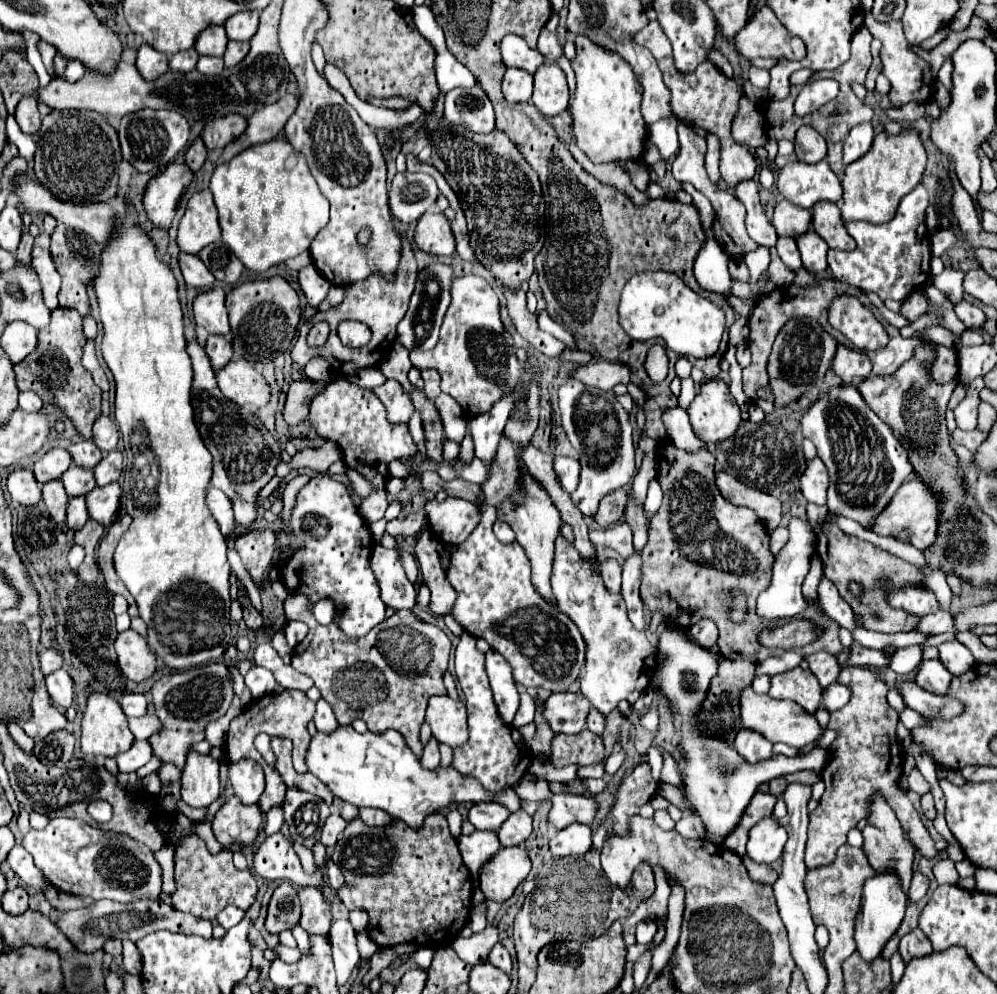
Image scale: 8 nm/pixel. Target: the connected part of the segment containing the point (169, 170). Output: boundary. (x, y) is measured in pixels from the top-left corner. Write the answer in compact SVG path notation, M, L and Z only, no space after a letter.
M172 162L162 172L152 176L144 192L144 208L154 226L170 228L178 200L190 182L192 170L180 162Z

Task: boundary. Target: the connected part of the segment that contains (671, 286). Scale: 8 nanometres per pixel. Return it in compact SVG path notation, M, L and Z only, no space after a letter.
M640 272L622 290L620 324L630 338L662 338L664 346L680 356L710 358L716 354L724 332L724 312L690 290L676 274Z

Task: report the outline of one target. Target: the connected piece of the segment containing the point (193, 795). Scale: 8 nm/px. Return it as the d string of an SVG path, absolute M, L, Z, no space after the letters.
M190 752L182 770L182 800L194 808L210 806L222 792L220 764L210 754Z

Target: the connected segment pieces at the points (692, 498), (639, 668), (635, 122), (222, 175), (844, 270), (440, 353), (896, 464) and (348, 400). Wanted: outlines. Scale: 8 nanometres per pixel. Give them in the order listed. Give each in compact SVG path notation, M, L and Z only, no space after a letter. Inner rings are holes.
M664 440L658 448L658 482L664 492L664 500L656 516L652 518L648 544L644 546L644 568L642 568L642 584L640 584L640 596L642 602L650 610L662 610L666 624L676 624L682 628L692 626L700 618L714 618L714 622L720 628L717 645L724 658L744 658L748 662L762 662L772 654L770 648L762 646L758 642L758 634L762 628L768 626L768 621L754 616L754 604L758 592L762 592L772 578L772 562L774 556L768 552L768 534L762 524L762 520L756 516L750 508L734 506L732 502L726 502L714 482L714 454L708 448L700 448L698 452L688 452L676 448L670 440ZM733 594L746 596L746 618L744 622L736 624L729 618L728 611L734 598Z
M562 538L556 540L556 560L550 578L552 592L558 608L570 616L586 640L586 672L580 676L582 694L596 710L600 710L600 714L606 716L622 700L634 704L648 688L650 676L656 670L656 650L648 642L646 634L636 630L628 620L622 596L610 594L602 586L598 566L598 562L582 562L582 556L572 544L562 542ZM618 640L630 640L632 650L626 654L616 652L614 646Z
M576 36L576 60L572 62L576 72L576 98L570 104L574 116L574 138L578 148L592 160L592 162L614 162L626 158L640 158L644 152L644 138L646 138L646 122L640 114L640 100L642 100L642 84L638 82L636 74L614 54L614 50L606 50L606 46L598 46L590 42L586 36Z
M274 138L274 140L270 140L270 142L262 142L262 144L258 144L258 146L250 146L250 150L244 150L244 152L236 154L230 162L218 166L218 168L214 170L214 174L212 174L210 190L212 190L212 194L214 194L214 204L216 204L218 216L220 216L222 240L224 240L226 246L238 256L238 260L240 260L248 270L252 270L252 272L266 272L270 266L282 264L284 260L294 258L294 256L306 252L308 246L310 246L310 242L312 242L312 238L314 238L314 236L320 232L320 228L324 228L326 222L328 222L328 200L322 196L322 192L320 192L320 188L318 188L314 176L310 174L310 170L308 170L308 166L306 166L306 156L302 156L300 152L296 152L294 146L290 146L290 142L284 140L284 138Z
M918 184L910 194L900 200L896 216L886 224L868 222L846 222L846 230L856 240L854 252L830 250L828 268L834 280L852 284L862 290L876 292L882 300L904 300L914 288L922 286L930 278L930 236L926 228L928 192Z
M462 276L452 282L450 292L452 292L452 302L448 306L448 312L446 312L446 318L440 330L438 346L434 346L434 350L412 350L410 360L420 370L436 368L442 376L442 392L450 394L462 407L466 406L468 414L476 416L476 414L490 410L490 406L506 390L510 390L516 384L522 372L522 366L514 354L512 336L510 332L504 330L504 324L500 320L500 302L492 286L482 276Z
M840 384L824 392L802 416L800 428L804 438L814 442L818 458L828 468L828 510L852 518L864 528L874 524L874 518L888 506L892 494L914 472L908 452L894 438L890 426L866 406L866 400L854 386Z
M334 378L328 382L326 390L314 396L308 414L310 428L328 442L338 444L342 450L342 460L348 468L362 474L374 488L358 506L360 516L372 524L384 516L388 506L386 500L386 480L390 478L388 464L396 458L408 456L414 458L418 454L418 446L410 436L408 424L394 424L386 418L386 406L382 406L380 398L372 390L364 390L346 378Z

